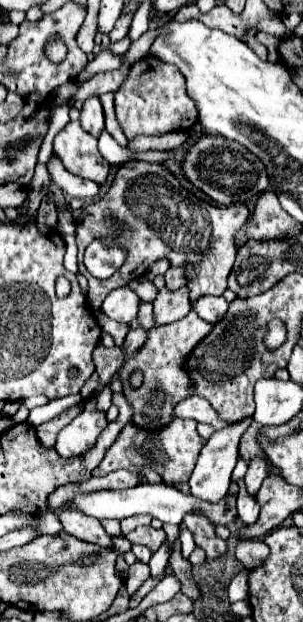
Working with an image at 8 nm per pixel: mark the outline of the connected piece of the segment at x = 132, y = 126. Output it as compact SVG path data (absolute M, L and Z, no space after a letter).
M151 55L131 67L127 81L115 93L115 111L127 139L133 139L137 135L165 135L183 131L197 121L195 103L191 103L183 87L183 75L179 75L175 65L161 63Z

